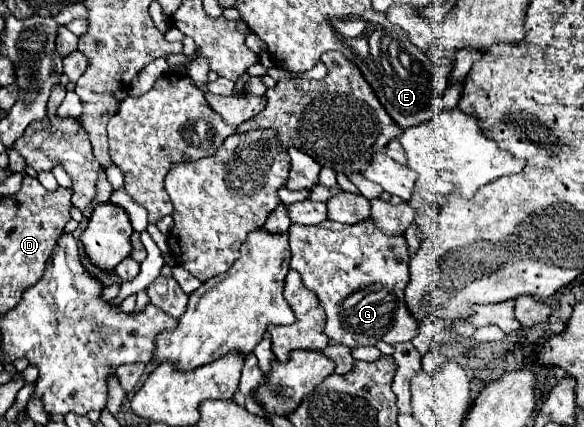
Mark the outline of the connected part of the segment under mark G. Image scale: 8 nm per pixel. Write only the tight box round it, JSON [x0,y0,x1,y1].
[291,219,419,349]

